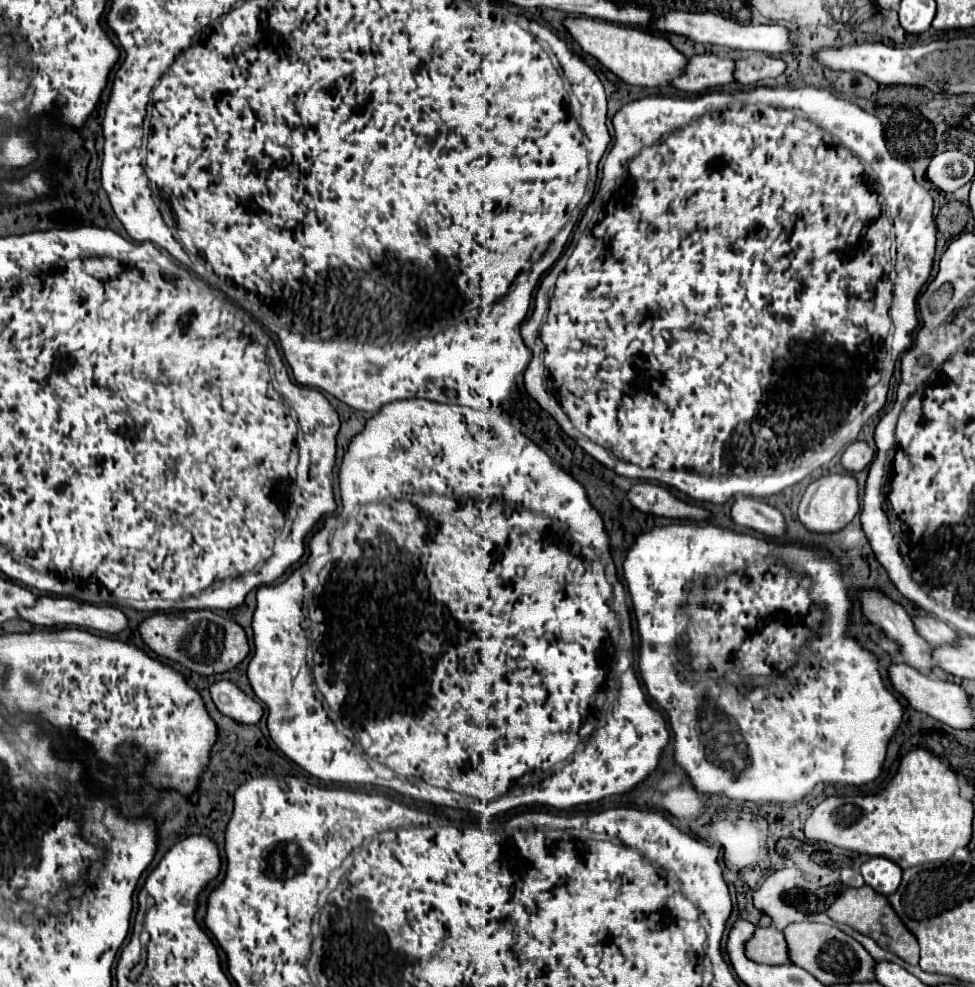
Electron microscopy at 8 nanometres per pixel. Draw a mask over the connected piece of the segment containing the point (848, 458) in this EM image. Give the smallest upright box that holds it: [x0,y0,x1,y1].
[841,440,873,474]

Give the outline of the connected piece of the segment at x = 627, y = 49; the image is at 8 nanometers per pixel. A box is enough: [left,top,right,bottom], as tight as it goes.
[563,18,687,88]

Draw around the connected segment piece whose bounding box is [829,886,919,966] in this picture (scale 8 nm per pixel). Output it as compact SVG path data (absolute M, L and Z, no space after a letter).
M869 886L863 888L847 888L831 906L829 906L829 918L841 924L849 924L851 928L855 928L861 934L871 936L873 940L877 940L877 944L881 944L885 950L897 954L901 960L909 962L909 964L917 964L919 962L919 948L917 948L917 938L913 938L913 934L905 928L905 924L901 924L899 916L893 912L891 904L887 902L885 896L873 892Z

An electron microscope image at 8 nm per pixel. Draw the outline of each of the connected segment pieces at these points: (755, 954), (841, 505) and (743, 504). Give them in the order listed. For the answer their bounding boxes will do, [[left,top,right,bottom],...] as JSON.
[[747,928,789,964],[799,474,859,532],[731,496,785,538]]

